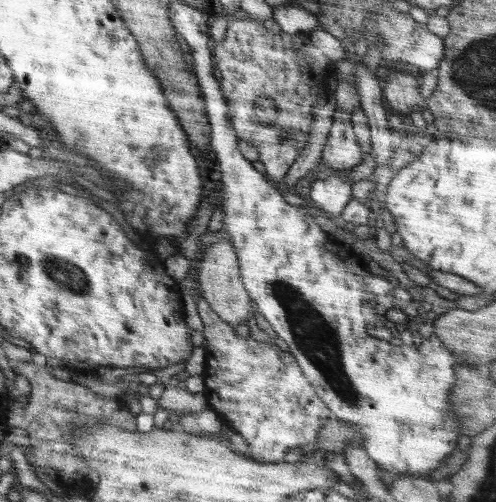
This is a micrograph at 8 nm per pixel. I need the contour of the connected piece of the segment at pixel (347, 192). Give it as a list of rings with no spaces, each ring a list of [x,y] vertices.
[[[328,174],[328,179],[317,180],[310,187],[310,201],[330,216],[338,217],[352,200],[352,182],[342,180],[337,174]]]

